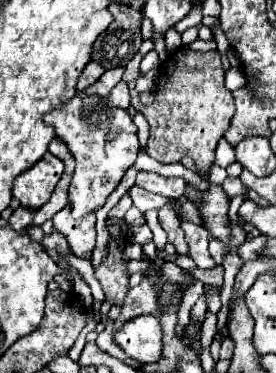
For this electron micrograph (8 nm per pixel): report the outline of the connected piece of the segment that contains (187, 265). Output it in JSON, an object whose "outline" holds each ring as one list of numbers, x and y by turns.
{"outline":[[162,251,157,254,157,257,167,262,172,262,185,271,190,271,196,267,195,262,188,255,168,255,165,251]]}

